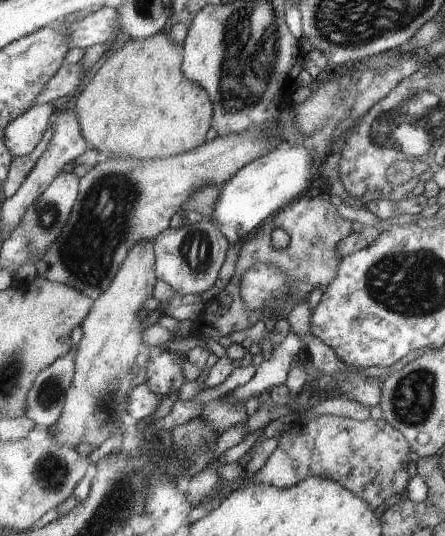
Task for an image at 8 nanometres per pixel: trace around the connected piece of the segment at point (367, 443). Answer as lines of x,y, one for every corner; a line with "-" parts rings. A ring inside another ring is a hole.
322,415
305,419
303,426
281,434
279,448
266,460
251,481
278,488
295,487
311,476
339,482
369,502
373,509
379,508
389,496
405,491
413,477
414,465
409,459
412,449
405,436
388,424
385,417
365,421
350,417

